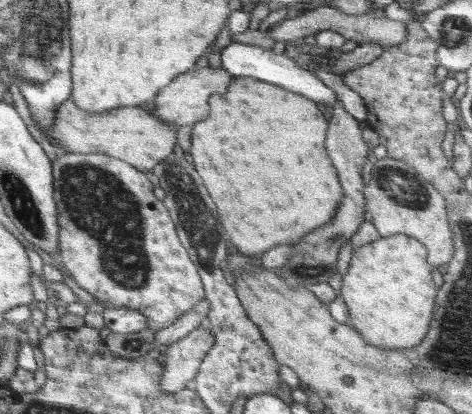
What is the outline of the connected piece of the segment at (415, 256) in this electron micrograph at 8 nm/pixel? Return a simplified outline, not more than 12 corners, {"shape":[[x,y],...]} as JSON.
{"shape":[[408,235],[354,249],[349,325],[380,348],[416,347],[438,287]]}

